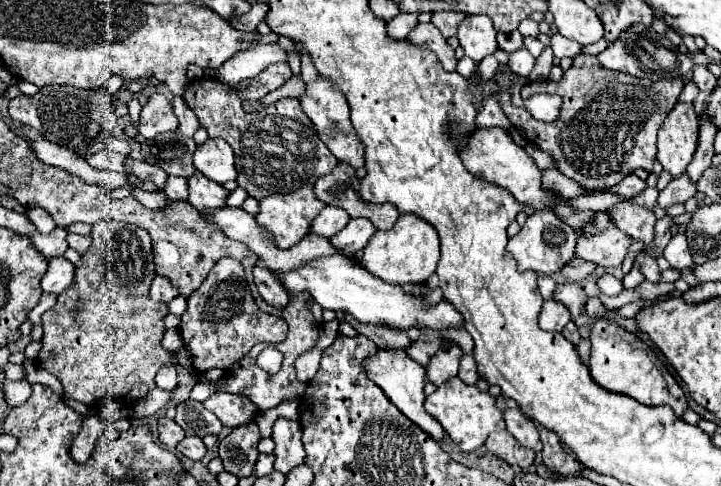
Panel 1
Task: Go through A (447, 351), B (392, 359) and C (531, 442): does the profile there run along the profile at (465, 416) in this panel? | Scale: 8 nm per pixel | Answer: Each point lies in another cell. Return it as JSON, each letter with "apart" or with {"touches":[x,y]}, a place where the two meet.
{"A":{"touches":[447,380]},"B":{"touches":[434,417]},"C":{"touches":[504,420]}}

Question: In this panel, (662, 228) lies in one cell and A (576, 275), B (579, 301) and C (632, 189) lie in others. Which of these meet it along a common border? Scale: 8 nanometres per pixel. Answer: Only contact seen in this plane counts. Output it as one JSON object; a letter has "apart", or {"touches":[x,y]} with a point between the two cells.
{"A":"apart","B":"apart","C":"apart"}

